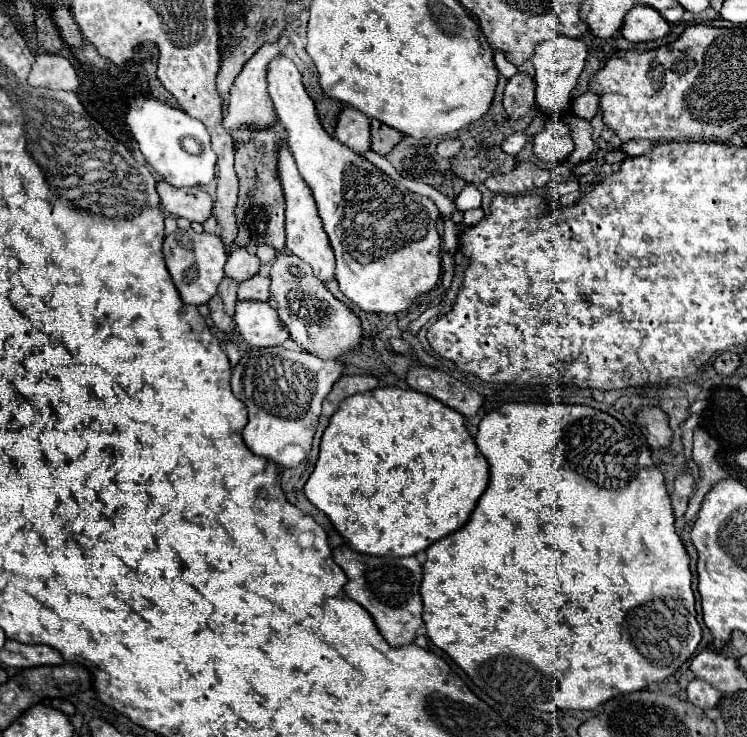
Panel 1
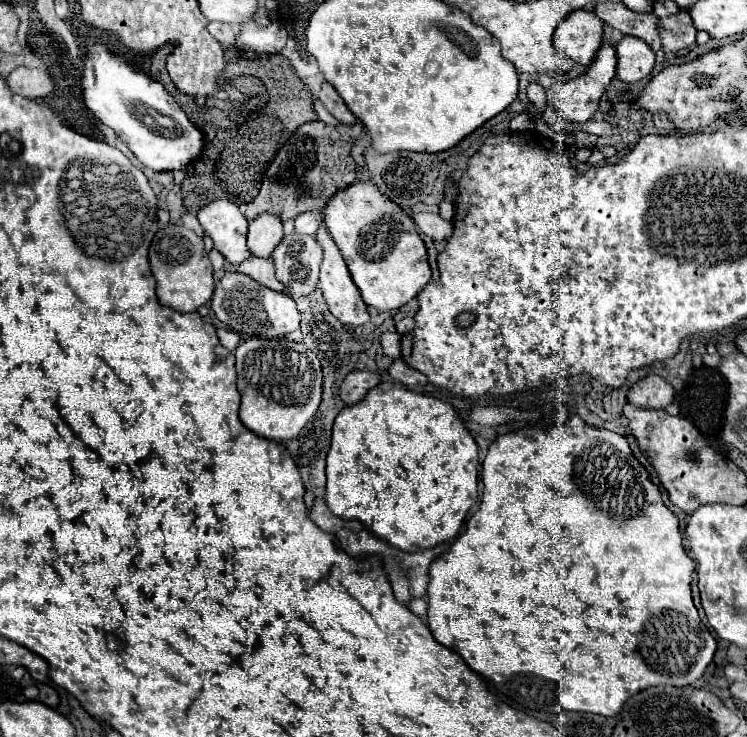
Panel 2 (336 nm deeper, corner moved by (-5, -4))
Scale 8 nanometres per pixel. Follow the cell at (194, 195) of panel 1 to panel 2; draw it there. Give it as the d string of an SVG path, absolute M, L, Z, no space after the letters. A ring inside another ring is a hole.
M212 201L198 211L198 221L214 241L214 249L218 249L234 267L252 257L252 251L246 245L248 221L238 205L230 201Z

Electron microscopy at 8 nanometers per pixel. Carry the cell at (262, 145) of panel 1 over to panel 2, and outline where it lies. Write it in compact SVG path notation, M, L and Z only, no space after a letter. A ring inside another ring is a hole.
M318 119L300 125L268 167L258 197L244 207L246 217L254 219L256 215L262 213L274 213L282 221L288 221L304 211L322 209L332 195L354 183L356 163L348 155L348 137L352 147L360 133L362 133L360 123L354 125L340 123L336 127L330 127Z

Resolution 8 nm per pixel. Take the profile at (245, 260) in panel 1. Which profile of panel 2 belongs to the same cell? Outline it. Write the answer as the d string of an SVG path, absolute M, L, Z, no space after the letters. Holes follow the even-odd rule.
M262 213L248 227L248 247L256 257L270 257L284 237L282 221L274 213Z

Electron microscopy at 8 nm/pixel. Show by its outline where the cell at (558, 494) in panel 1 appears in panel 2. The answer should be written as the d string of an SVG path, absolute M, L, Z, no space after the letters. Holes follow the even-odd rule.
M578 415L571 416L568 423L550 427L550 431L522 429L516 433L506 433L488 447L488 455L482 463L482 483L484 489L478 513L470 517L464 533L454 541L452 549L430 565L428 627L440 645L456 649L472 671L488 679L500 693L518 697L518 705L530 711L552 711L552 705L560 703L566 711L614 717L620 713L622 705L642 689L652 685L684 687L702 677L714 657L716 639L702 625L692 603L690 581L694 561L682 547L676 515L664 505L658 487L650 481L646 469L632 455L626 437L606 429L594 429Z

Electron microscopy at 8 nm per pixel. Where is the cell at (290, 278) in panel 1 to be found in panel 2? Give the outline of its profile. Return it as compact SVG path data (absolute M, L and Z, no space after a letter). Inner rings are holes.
M288 233L272 253L276 277L286 285L290 295L306 295L318 285L322 249L312 235Z

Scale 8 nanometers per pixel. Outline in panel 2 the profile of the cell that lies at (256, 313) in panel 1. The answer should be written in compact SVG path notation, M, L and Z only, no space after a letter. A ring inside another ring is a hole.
M224 273L220 281L216 281L214 295L212 295L212 311L216 317L226 323L230 329L246 335L260 335L266 339L276 339L282 335L288 335L298 329L300 325L300 313L296 309L296 303L290 295L272 291L258 281L252 281L252 277L244 273Z

